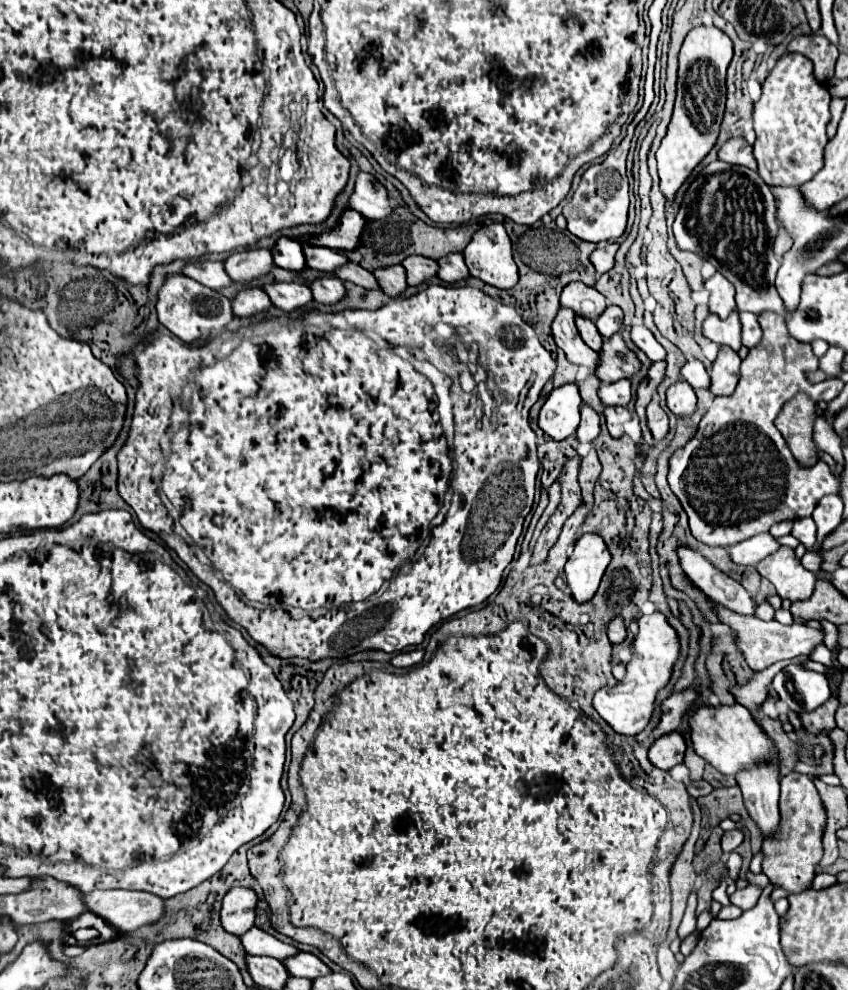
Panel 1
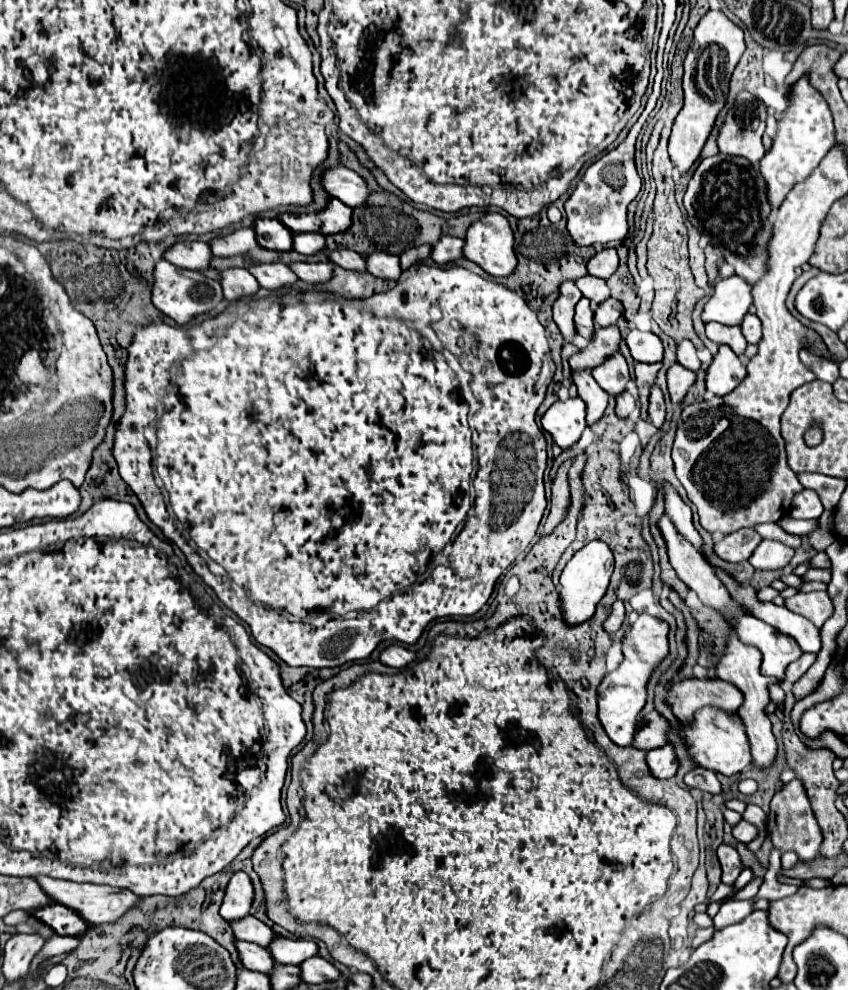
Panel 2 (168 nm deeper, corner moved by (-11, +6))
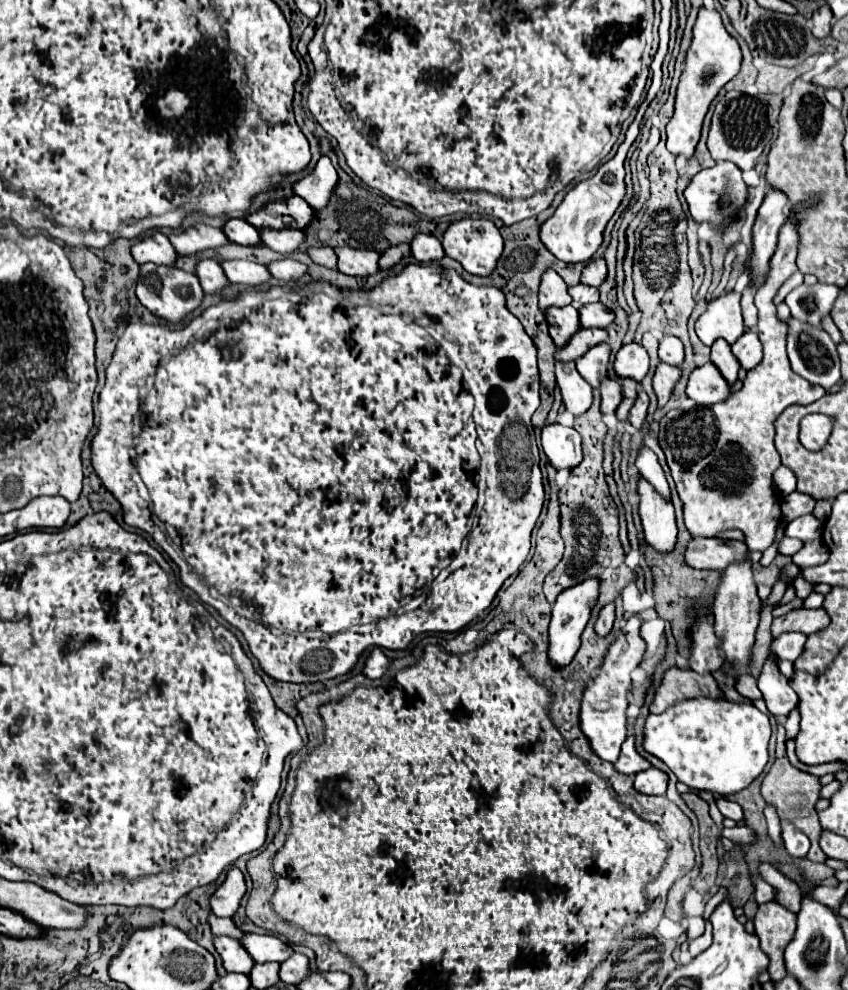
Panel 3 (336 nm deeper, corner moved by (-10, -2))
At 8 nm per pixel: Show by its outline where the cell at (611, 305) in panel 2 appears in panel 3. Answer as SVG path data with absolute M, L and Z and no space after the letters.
M600 302L588 304L580 308L578 312L580 312L582 328L608 328L616 320L616 314Z

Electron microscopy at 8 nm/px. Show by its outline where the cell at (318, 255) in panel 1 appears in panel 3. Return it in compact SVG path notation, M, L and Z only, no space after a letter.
M284 228L284 230L260 230L260 238L264 246L272 248L274 252L280 254L292 254L300 248L304 242L304 232L296 228Z

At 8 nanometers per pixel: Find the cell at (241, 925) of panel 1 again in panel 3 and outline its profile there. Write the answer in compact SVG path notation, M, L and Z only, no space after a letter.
M232 866L228 870L228 876L226 876L224 884L210 898L212 912L220 918L232 918L238 912L240 900L244 898L244 894L246 894L244 876L236 866Z

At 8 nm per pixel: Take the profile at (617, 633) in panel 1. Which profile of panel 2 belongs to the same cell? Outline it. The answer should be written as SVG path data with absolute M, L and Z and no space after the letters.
M617 600L617 602L613 602L611 612L609 612L609 616L607 616L605 624L603 624L605 632L615 634L615 632L621 628L623 620L625 620L625 606L623 606L623 602L621 602L621 600Z

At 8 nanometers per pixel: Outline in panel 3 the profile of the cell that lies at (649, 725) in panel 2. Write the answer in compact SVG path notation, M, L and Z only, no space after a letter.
M628 736L626 742L622 744L620 758L614 766L622 774L638 774L638 772L650 768L650 762L644 756L640 756L638 750L634 750L634 736Z

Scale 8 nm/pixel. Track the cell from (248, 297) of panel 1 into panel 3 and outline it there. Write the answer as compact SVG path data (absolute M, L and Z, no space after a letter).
M202 260L196 266L196 276L200 278L200 284L206 294L218 294L228 286L232 286L232 282L224 278L224 270L216 260Z

